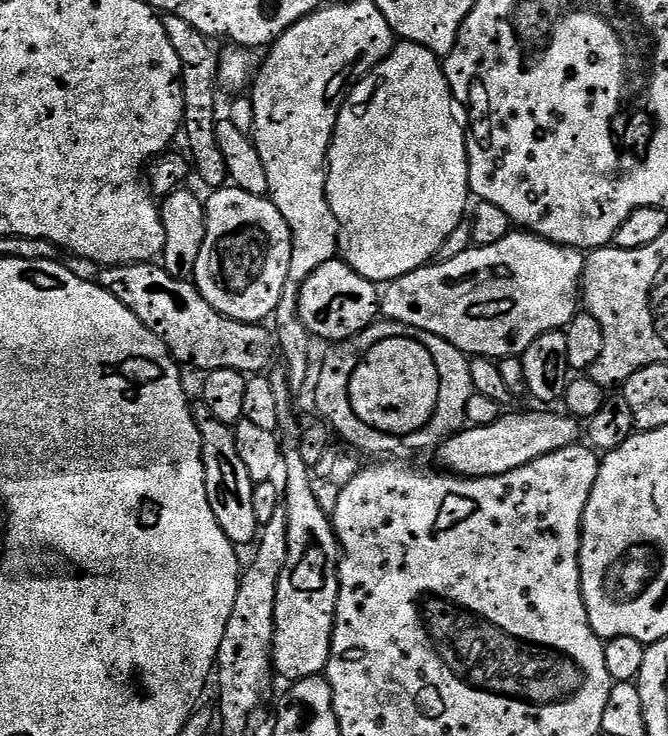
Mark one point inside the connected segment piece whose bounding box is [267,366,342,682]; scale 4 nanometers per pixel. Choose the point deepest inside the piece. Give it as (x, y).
(305, 612)

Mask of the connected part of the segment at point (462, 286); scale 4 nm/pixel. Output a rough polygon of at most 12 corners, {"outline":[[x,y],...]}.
{"outline":[[513,230],[391,281],[384,320],[472,358],[576,317],[583,251]]}

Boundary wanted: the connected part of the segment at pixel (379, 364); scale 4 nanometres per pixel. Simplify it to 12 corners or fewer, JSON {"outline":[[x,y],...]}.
{"outline":[[388,340],[354,370],[362,422],[420,428],[440,400],[424,348]]}

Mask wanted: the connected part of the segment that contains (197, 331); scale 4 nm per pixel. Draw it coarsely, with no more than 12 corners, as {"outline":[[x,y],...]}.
{"outline":[[156,262],[104,268],[100,287],[177,364],[264,374],[277,337],[214,310]]}

